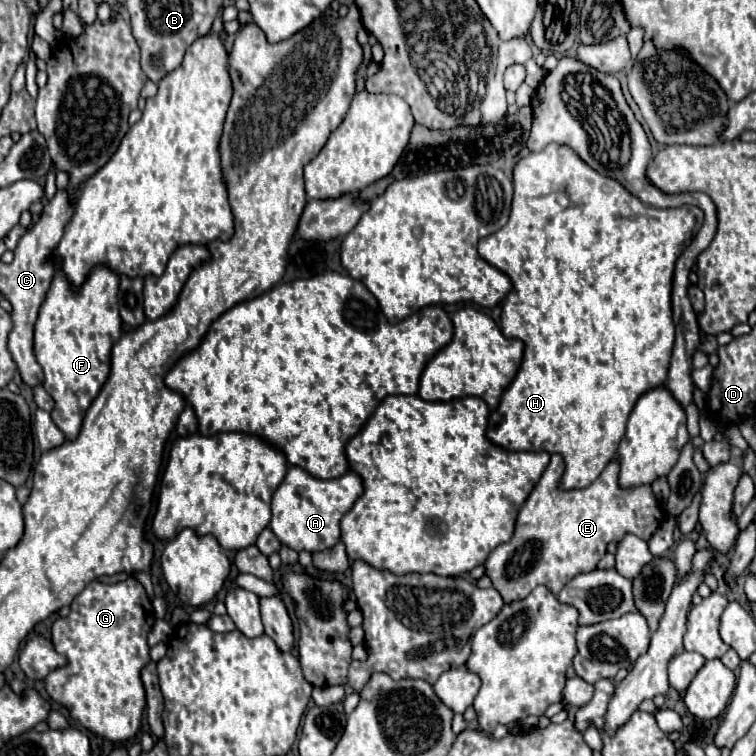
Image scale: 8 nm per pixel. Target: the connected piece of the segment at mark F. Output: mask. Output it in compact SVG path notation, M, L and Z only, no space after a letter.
M105 266L95 268L89 274L89 278L85 280L85 284L81 286L79 292L73 292L69 288L65 276L61 272L57 272L53 282L51 282L51 288L47 292L47 298L41 304L39 318L37 318L37 324L35 324L35 356L37 356L37 362L43 368L43 376L45 376L43 388L55 400L55 406L51 410L51 418L53 418L55 426L65 434L67 440L77 438L77 434L81 430L83 416L85 416L89 404L95 400L95 396L99 394L101 386L107 380L109 366L111 366L111 348L121 338L118 293L119 276Z

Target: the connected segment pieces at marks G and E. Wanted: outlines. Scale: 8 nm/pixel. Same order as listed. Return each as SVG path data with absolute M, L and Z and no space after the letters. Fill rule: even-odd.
M129 576L125 582L101 584L91 582L71 604L67 618L57 618L53 622L53 646L59 654L69 660L69 666L53 670L45 678L45 690L57 704L65 706L75 722L79 722L89 732L121 746L137 736L141 728L141 718L145 710L145 690L141 682L141 668L149 662L147 634L155 622L153 606L143 590L143 586Z
M553 454L549 466L545 468L543 476L539 478L537 486L533 488L533 492L527 496L525 504L519 510L513 538L509 542L497 546L485 562L485 574L491 578L493 588L499 590L505 604L527 598L527 594L539 584L547 586L553 594L557 594L577 574L597 570L597 564L603 558L603 554L607 552L609 542L619 542L623 538L623 534L635 534L643 540L649 540L651 534L659 528L659 524L665 518L663 510L659 508L659 504L651 492L651 486L639 486L639 488L629 488L629 490L619 488L617 460L609 462L607 468L601 472L601 476L591 486L581 488L581 490L559 490L561 474L563 474L563 460L559 454Z

